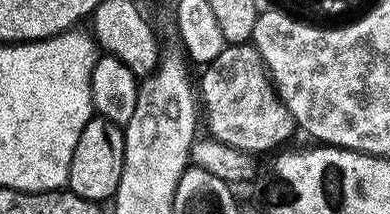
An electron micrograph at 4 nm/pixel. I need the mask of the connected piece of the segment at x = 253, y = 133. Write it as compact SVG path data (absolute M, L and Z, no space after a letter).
M250 43L227 45L221 51L221 55L217 55L217 59L210 61L200 73L203 74L200 75L199 81L197 77L197 101L201 106L201 117L204 122L207 120L206 132L221 143L239 149L242 153L270 154L287 143L282 141L289 140L294 133L297 133L295 120L279 100L279 95L271 83L271 78L267 76L266 69L263 68L263 60L259 58L259 52L255 50L254 45Z

